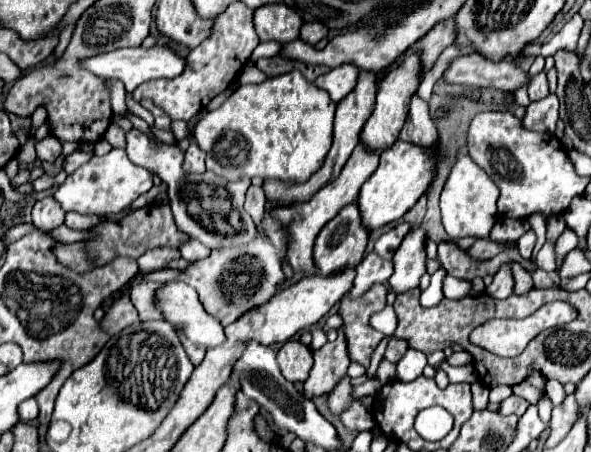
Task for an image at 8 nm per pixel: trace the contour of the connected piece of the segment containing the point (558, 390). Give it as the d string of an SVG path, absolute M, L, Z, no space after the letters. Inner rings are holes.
M548 380L545 391L550 397L553 406L561 404L566 396L563 385L557 382L557 380Z

